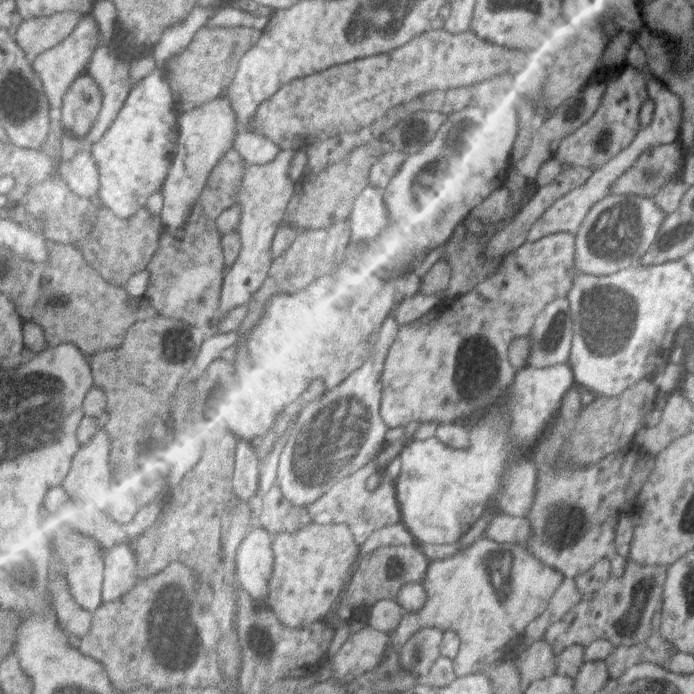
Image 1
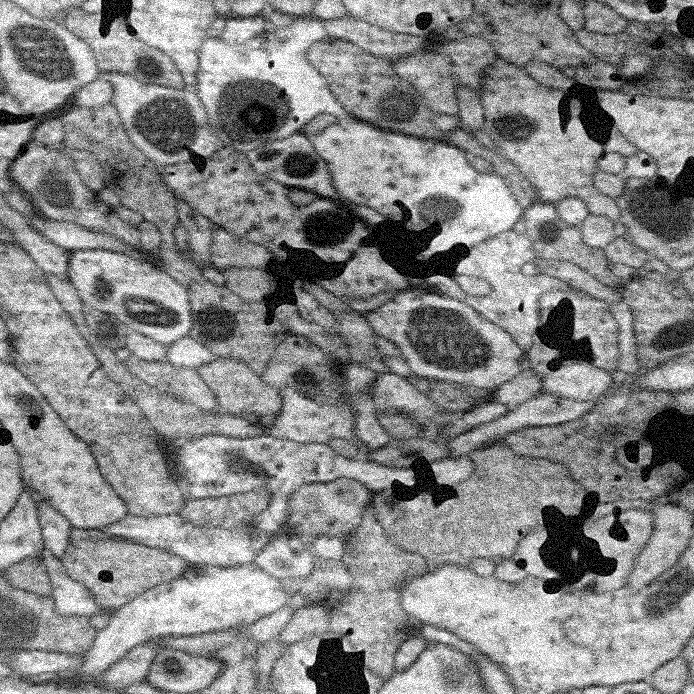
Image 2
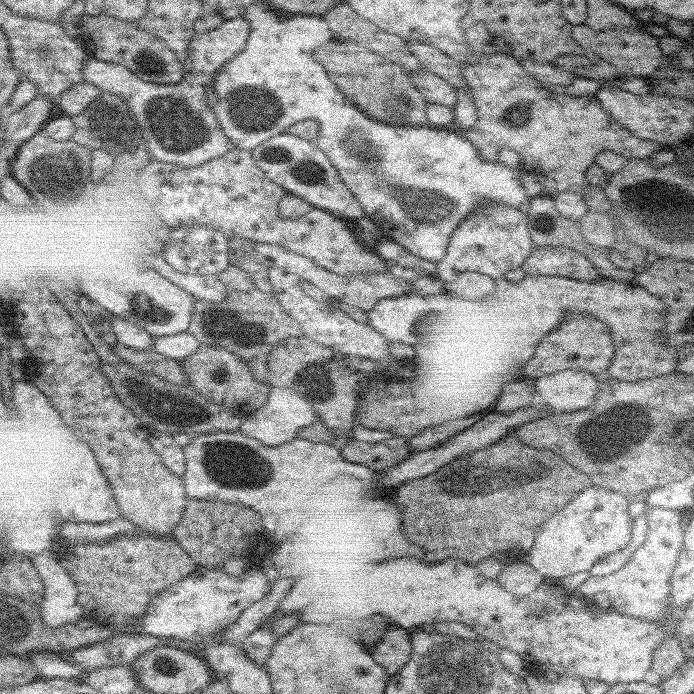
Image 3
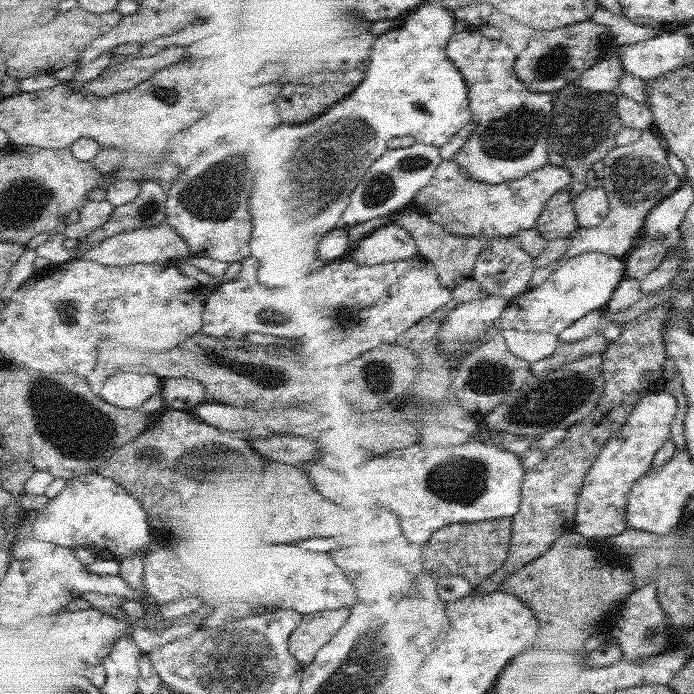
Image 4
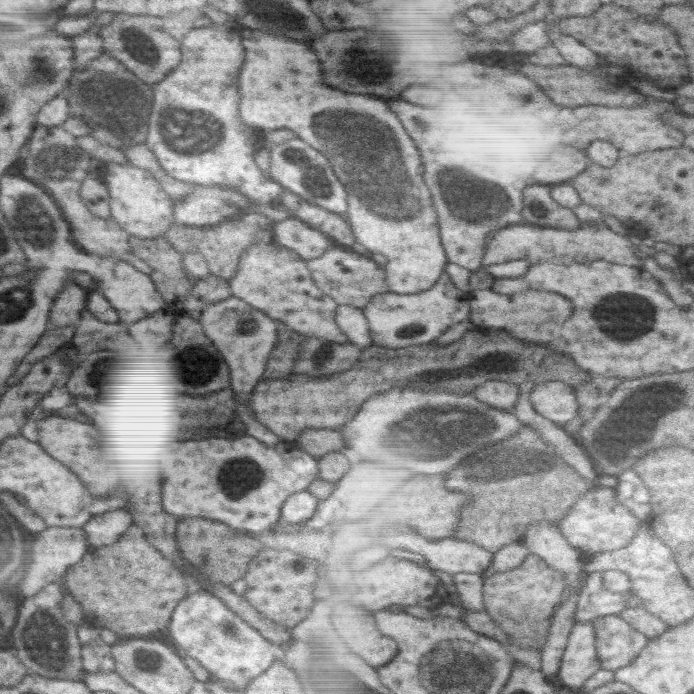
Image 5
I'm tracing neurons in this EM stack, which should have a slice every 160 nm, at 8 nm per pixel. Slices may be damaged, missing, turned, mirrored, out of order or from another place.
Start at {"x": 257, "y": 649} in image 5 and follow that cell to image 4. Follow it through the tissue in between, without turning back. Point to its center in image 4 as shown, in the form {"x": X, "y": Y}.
{"x": 485, "y": 631}

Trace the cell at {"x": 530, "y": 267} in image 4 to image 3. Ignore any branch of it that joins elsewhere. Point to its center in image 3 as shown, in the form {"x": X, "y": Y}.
{"x": 196, "y": 250}

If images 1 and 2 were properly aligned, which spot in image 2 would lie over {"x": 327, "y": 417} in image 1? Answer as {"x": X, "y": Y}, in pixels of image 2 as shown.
{"x": 426, "y": 349}

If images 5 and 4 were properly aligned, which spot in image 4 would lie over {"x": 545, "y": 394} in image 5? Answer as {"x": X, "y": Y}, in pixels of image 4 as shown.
{"x": 146, "y": 386}

